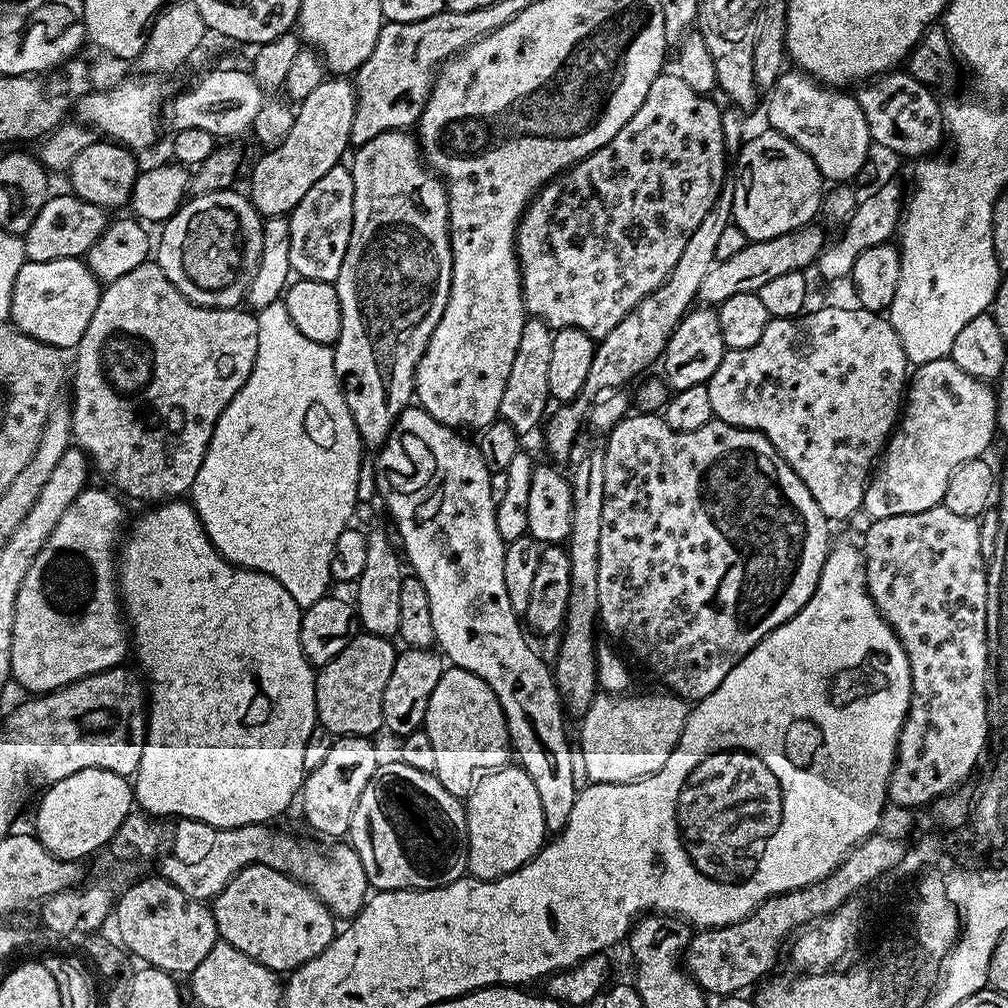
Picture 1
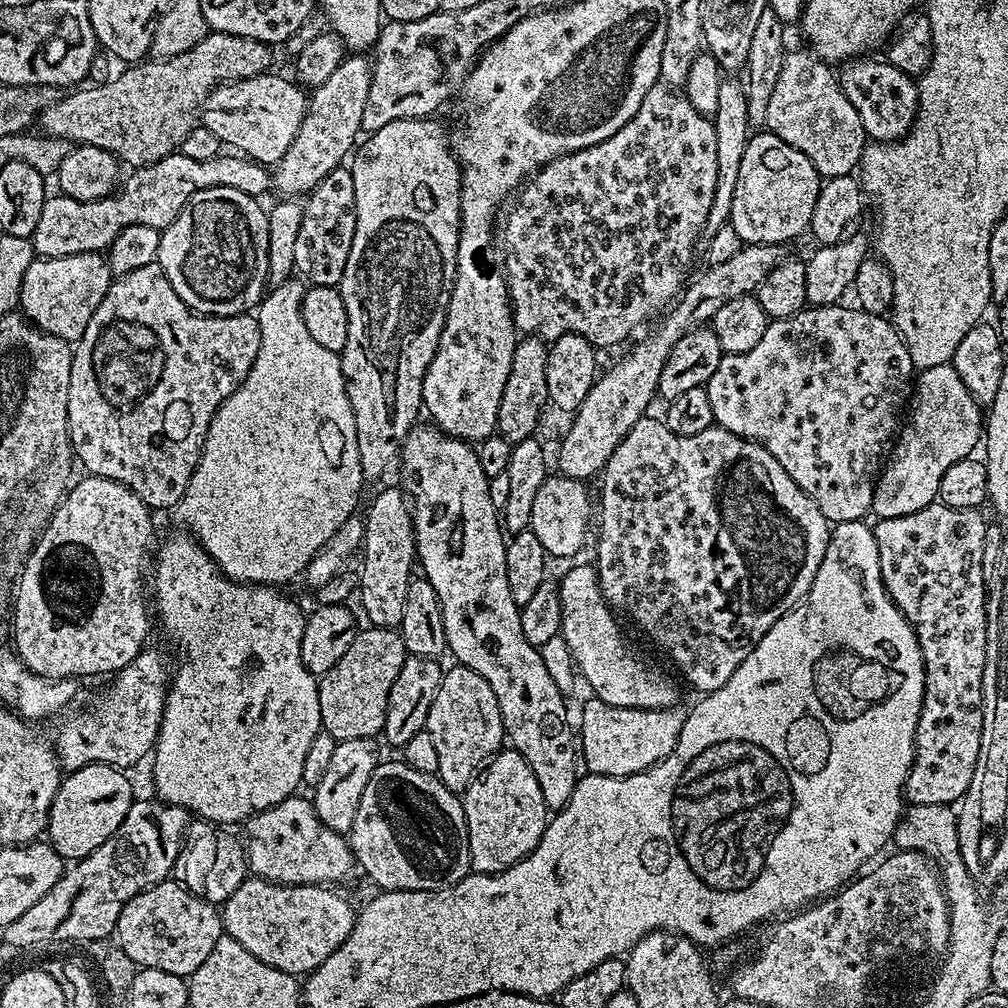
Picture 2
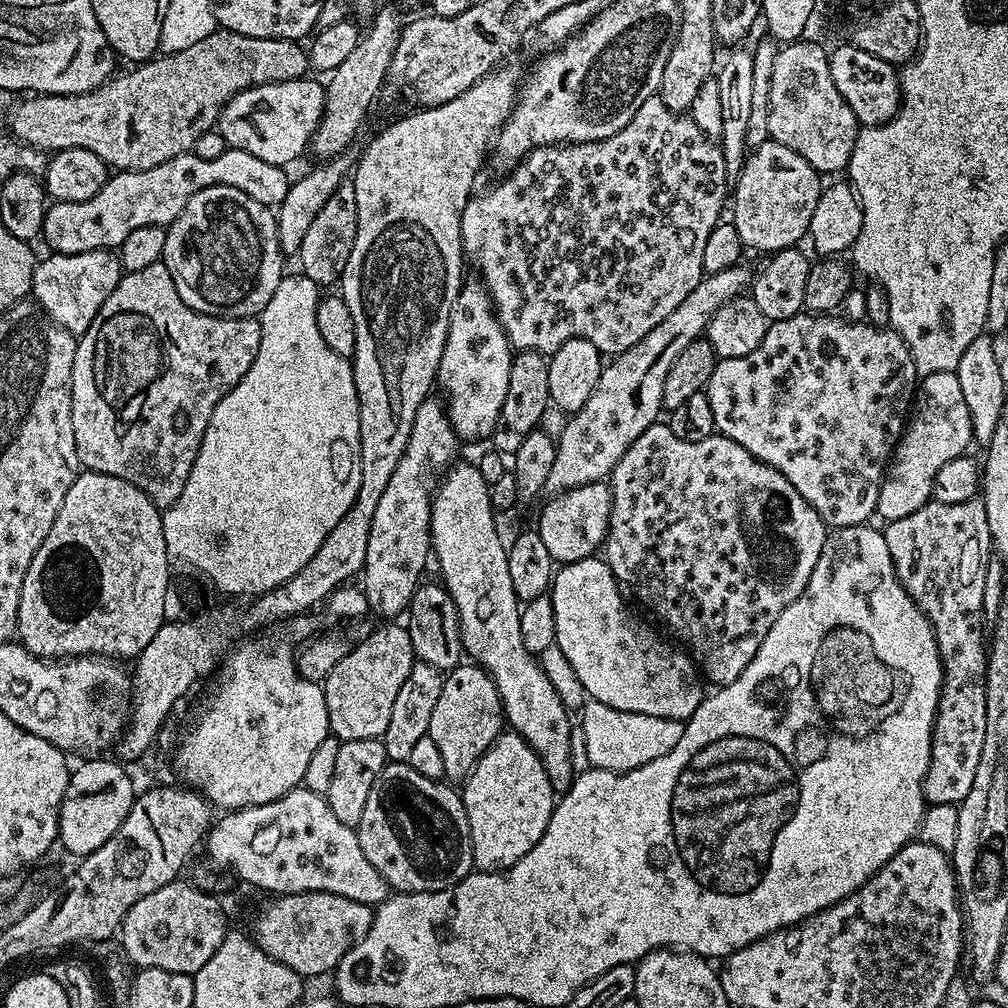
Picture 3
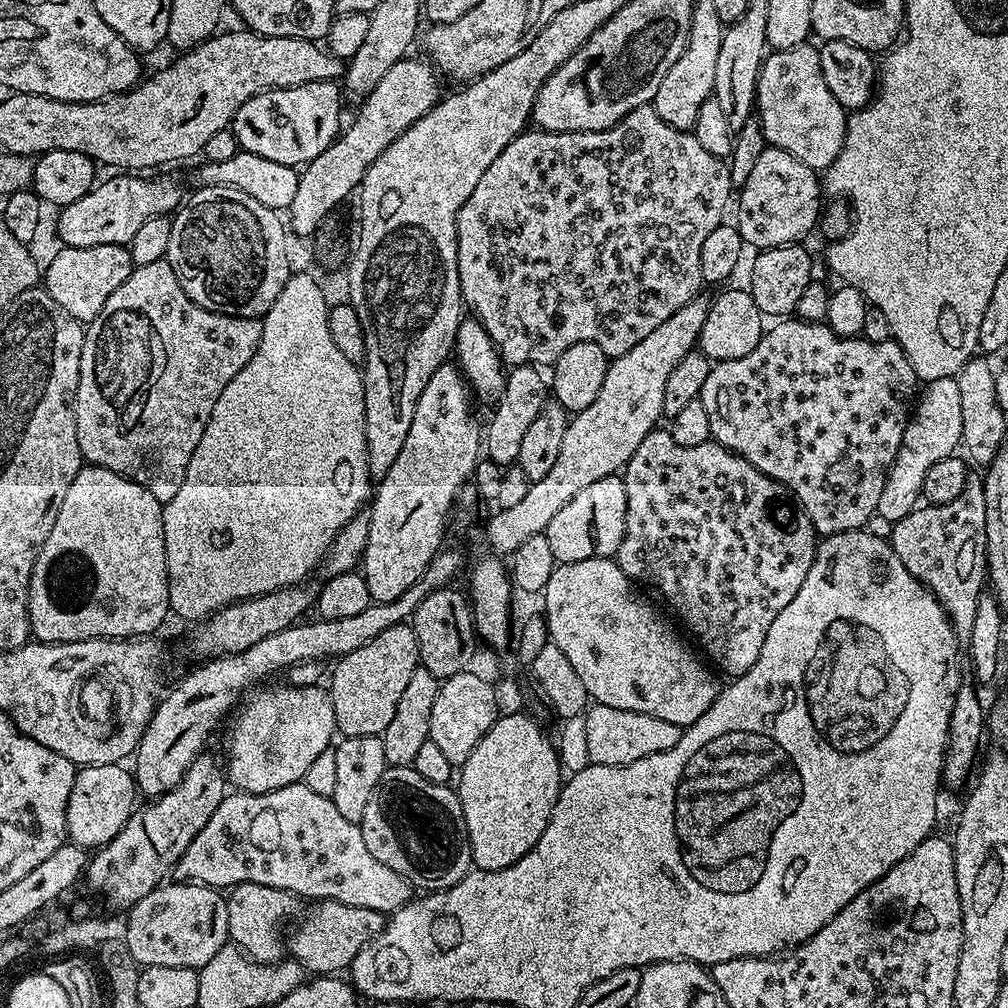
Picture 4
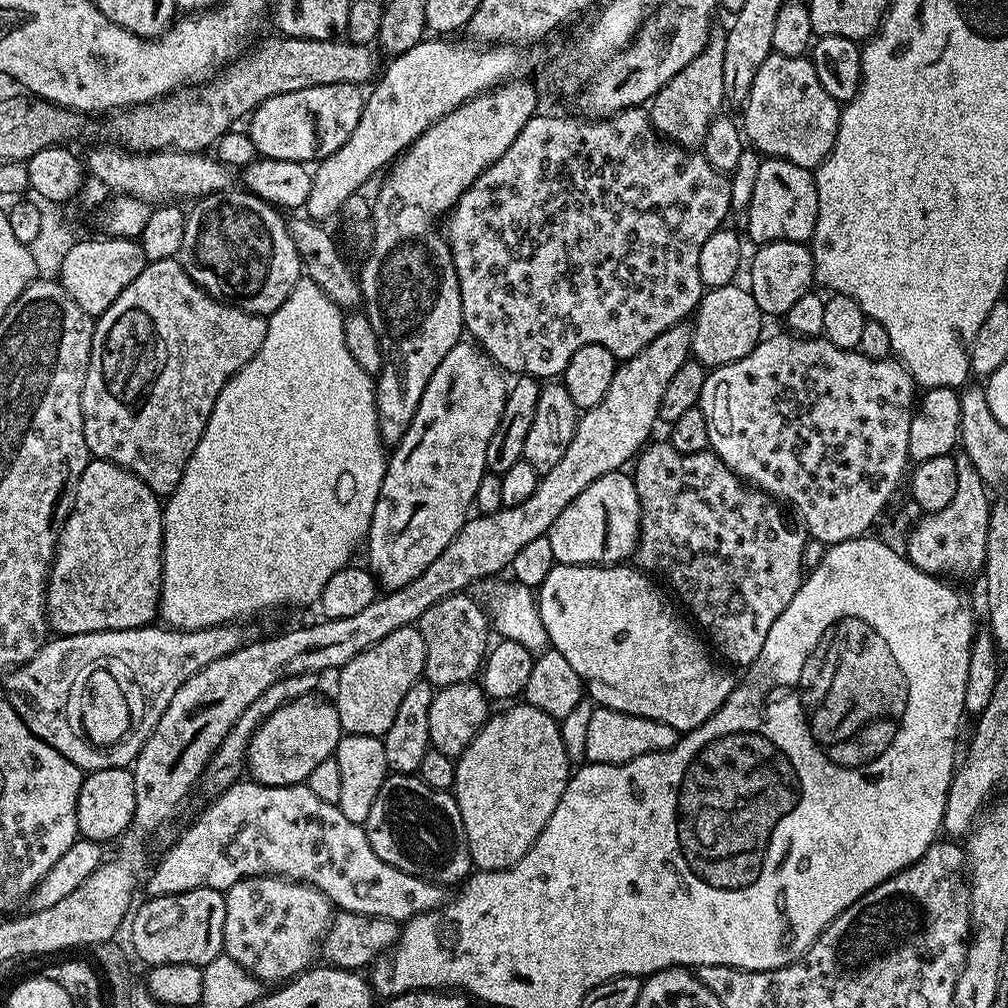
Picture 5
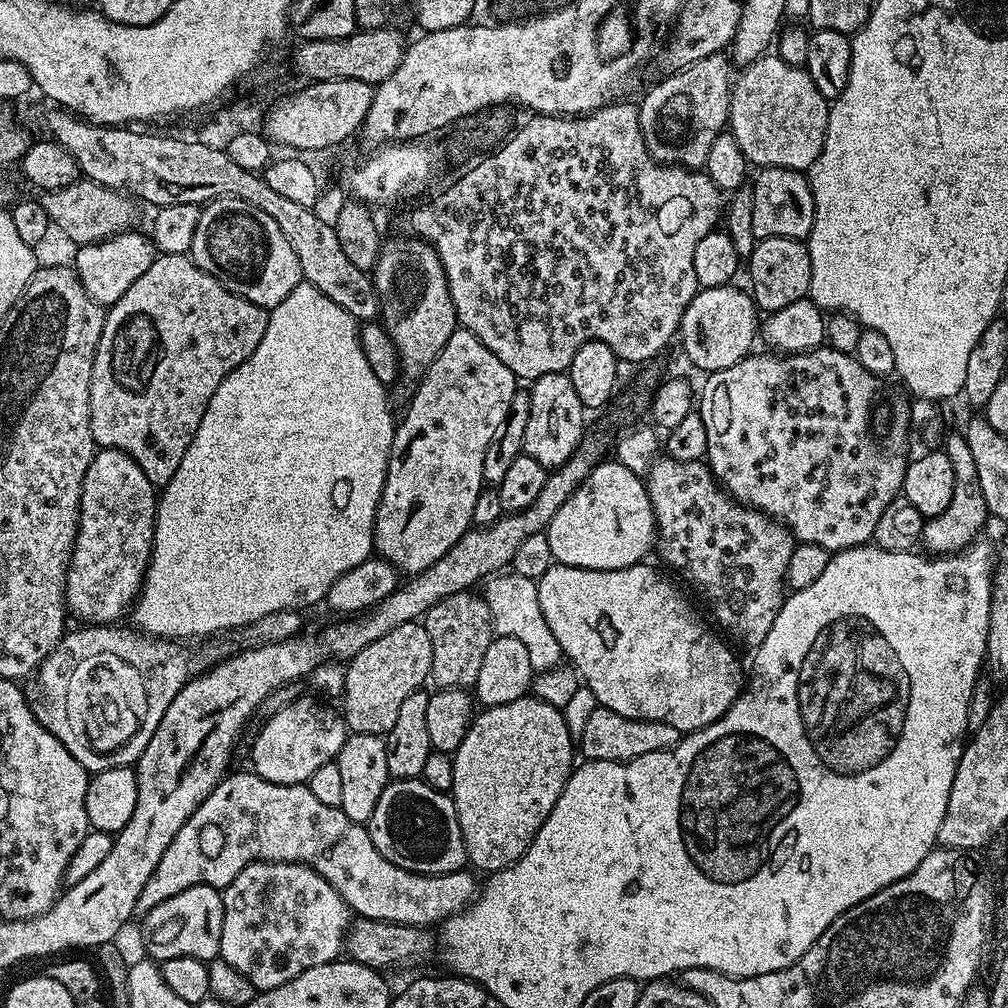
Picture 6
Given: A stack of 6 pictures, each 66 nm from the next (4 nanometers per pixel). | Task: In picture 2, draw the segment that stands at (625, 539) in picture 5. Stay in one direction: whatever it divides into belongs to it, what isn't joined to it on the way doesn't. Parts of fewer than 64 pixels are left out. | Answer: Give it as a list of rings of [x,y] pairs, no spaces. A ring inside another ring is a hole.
[[[550,474],[542,482],[534,498],[534,514],[531,531],[538,534],[538,542],[549,557],[572,556],[584,544],[588,536],[588,523],[594,520],[594,496],[588,493],[589,485],[563,474]]]

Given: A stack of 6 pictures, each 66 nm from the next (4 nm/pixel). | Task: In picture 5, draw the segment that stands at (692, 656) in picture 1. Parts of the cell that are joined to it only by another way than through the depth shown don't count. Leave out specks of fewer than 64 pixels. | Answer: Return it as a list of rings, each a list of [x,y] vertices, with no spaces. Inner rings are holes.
[[[652,442],[635,457],[635,464],[636,472],[631,473],[631,478],[636,487],[636,494],[640,503],[640,536],[636,540],[635,567],[656,578],[665,576],[676,587],[677,597],[675,596],[675,599],[681,605],[684,603],[688,607],[689,614],[696,619],[697,625],[695,624],[695,627],[707,637],[710,644],[710,639],[712,639],[713,645],[711,644],[711,647],[713,649],[716,647],[725,656],[723,659],[729,665],[741,664],[741,666],[747,666],[753,664],[758,658],[758,654],[762,654],[762,645],[766,643],[766,634],[770,634],[770,626],[774,626],[774,622],[778,622],[778,614],[782,614],[782,610],[786,610],[786,606],[790,606],[794,594],[801,586],[802,577],[806,572],[803,564],[806,533],[803,527],[799,523],[791,524],[788,521],[787,514],[780,509],[783,507],[773,497],[734,475],[710,450],[698,454],[682,454],[678,450],[674,450],[672,445],[667,442],[661,442],[661,444]]]

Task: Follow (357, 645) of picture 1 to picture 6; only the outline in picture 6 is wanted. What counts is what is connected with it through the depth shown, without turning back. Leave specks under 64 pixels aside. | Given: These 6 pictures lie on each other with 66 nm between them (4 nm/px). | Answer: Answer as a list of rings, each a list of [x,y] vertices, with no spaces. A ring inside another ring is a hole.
[[[411,620],[402,626],[394,626],[390,634],[382,634],[378,642],[370,642],[366,650],[358,653],[353,660],[347,661],[344,669],[346,682],[342,697],[342,715],[344,723],[348,725],[349,733],[361,732],[387,737],[390,730],[394,730],[394,721],[398,719],[398,710],[410,694],[421,691],[426,681],[432,675],[432,651],[430,650],[430,634],[426,634],[423,623]]]

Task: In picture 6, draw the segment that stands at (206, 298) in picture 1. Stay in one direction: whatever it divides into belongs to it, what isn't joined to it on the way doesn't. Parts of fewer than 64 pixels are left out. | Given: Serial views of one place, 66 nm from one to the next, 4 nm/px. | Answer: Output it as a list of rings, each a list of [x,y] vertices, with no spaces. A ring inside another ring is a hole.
[[[210,200],[201,207],[190,255],[203,272],[226,286],[226,290],[254,302],[260,308],[271,310],[278,307],[302,283],[298,258],[294,250],[290,250],[286,234],[278,230],[278,222],[274,222],[270,214],[260,214],[241,200]]]

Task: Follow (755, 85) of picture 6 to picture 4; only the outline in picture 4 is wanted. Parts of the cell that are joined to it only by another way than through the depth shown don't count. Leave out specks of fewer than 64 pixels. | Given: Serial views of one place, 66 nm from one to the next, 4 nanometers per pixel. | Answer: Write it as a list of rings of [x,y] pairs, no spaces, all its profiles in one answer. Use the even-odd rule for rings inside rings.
[[[805,42],[790,50],[772,50],[764,57],[756,83],[755,115],[767,143],[781,148],[814,170],[827,170],[842,154],[849,113],[830,94],[822,78],[819,51]]]

